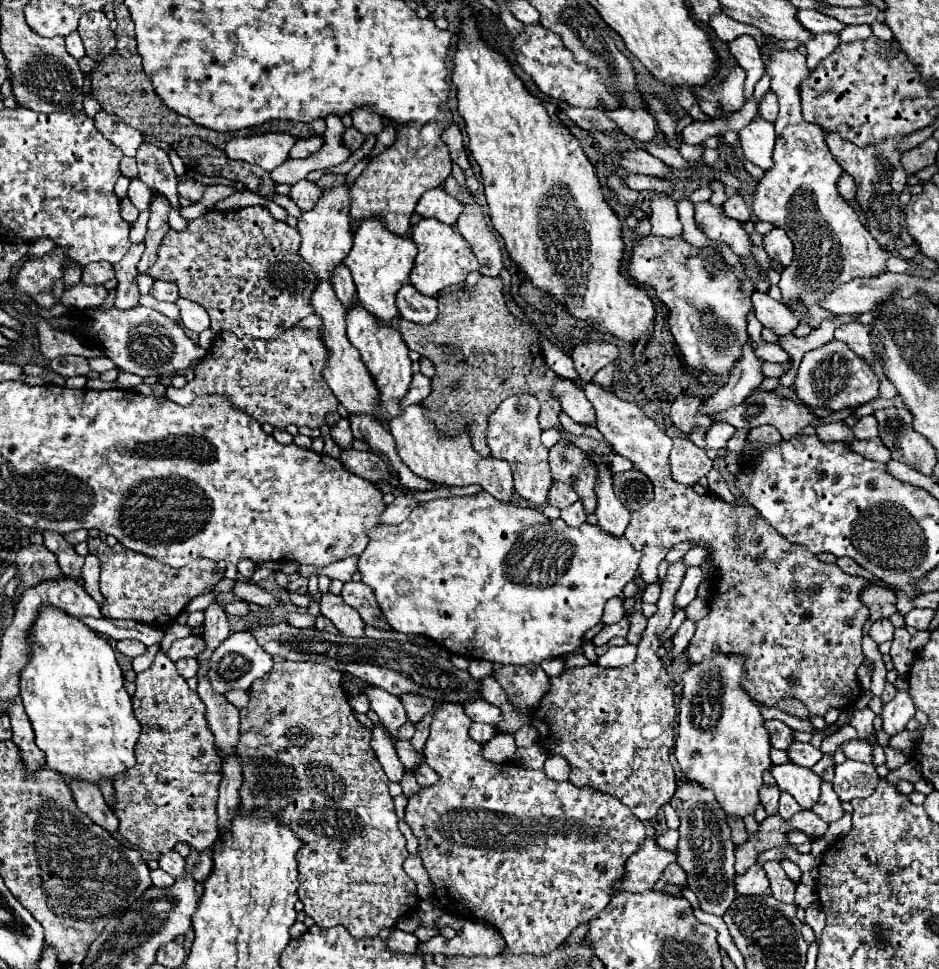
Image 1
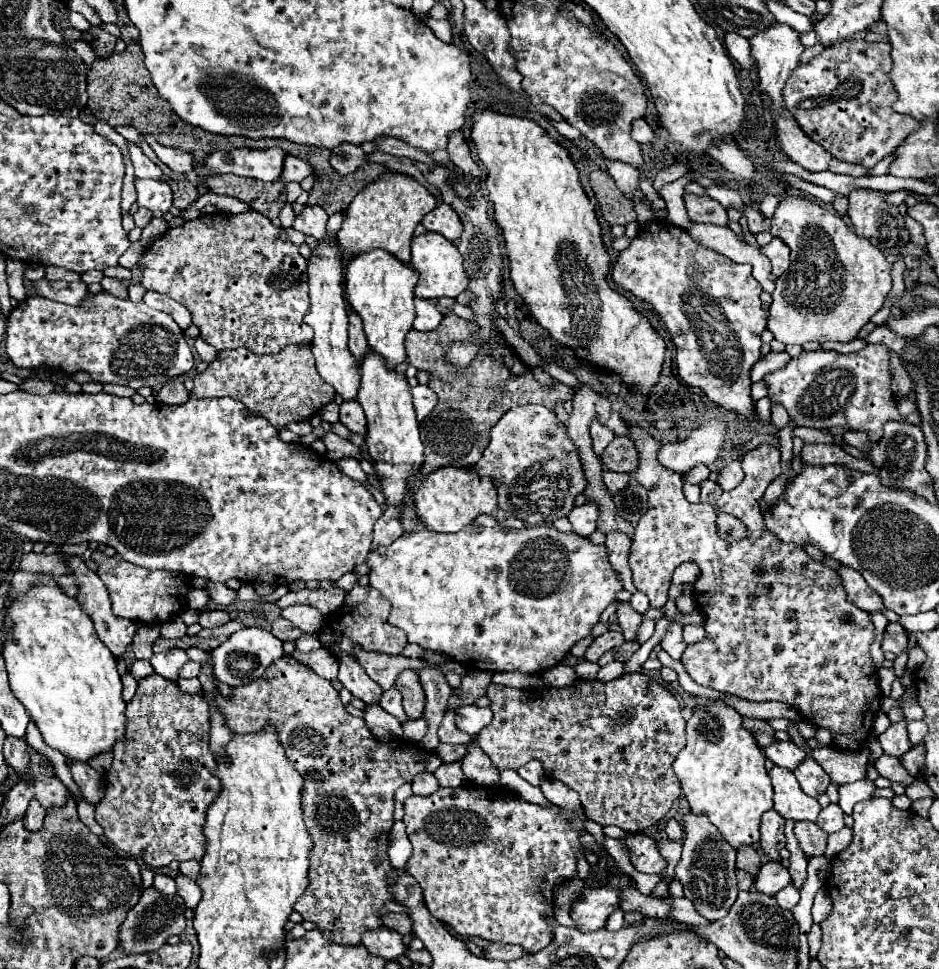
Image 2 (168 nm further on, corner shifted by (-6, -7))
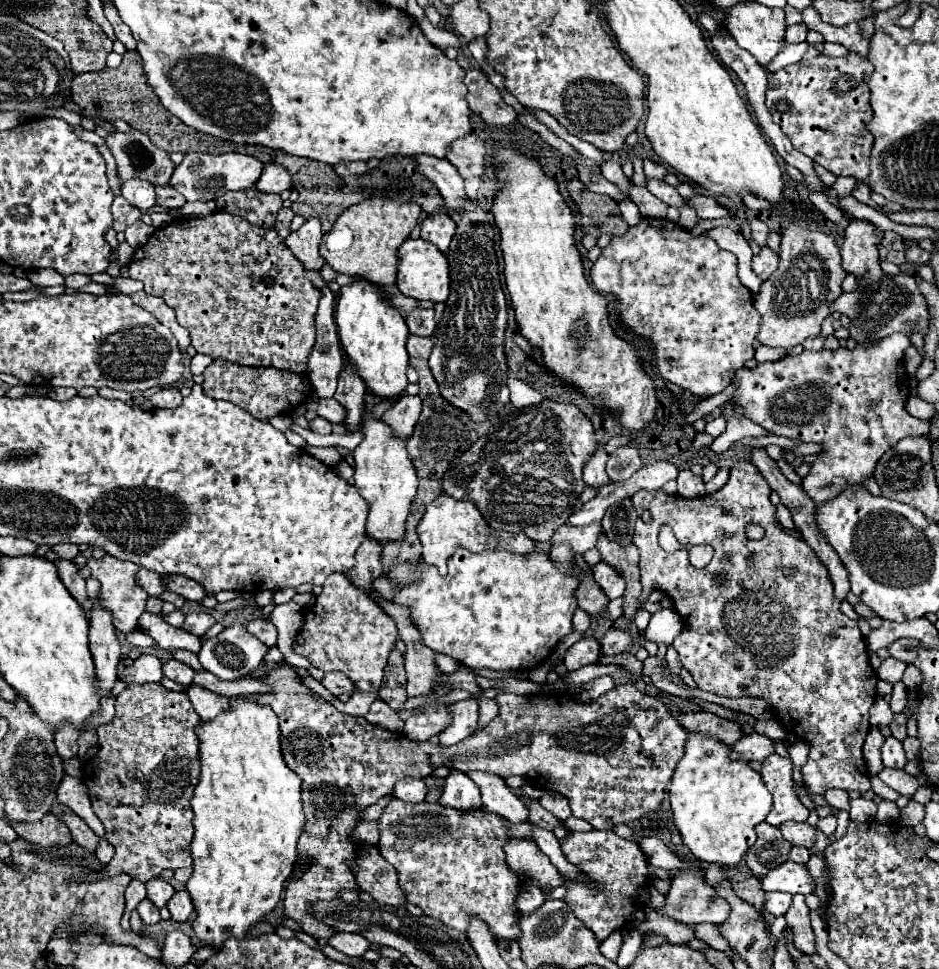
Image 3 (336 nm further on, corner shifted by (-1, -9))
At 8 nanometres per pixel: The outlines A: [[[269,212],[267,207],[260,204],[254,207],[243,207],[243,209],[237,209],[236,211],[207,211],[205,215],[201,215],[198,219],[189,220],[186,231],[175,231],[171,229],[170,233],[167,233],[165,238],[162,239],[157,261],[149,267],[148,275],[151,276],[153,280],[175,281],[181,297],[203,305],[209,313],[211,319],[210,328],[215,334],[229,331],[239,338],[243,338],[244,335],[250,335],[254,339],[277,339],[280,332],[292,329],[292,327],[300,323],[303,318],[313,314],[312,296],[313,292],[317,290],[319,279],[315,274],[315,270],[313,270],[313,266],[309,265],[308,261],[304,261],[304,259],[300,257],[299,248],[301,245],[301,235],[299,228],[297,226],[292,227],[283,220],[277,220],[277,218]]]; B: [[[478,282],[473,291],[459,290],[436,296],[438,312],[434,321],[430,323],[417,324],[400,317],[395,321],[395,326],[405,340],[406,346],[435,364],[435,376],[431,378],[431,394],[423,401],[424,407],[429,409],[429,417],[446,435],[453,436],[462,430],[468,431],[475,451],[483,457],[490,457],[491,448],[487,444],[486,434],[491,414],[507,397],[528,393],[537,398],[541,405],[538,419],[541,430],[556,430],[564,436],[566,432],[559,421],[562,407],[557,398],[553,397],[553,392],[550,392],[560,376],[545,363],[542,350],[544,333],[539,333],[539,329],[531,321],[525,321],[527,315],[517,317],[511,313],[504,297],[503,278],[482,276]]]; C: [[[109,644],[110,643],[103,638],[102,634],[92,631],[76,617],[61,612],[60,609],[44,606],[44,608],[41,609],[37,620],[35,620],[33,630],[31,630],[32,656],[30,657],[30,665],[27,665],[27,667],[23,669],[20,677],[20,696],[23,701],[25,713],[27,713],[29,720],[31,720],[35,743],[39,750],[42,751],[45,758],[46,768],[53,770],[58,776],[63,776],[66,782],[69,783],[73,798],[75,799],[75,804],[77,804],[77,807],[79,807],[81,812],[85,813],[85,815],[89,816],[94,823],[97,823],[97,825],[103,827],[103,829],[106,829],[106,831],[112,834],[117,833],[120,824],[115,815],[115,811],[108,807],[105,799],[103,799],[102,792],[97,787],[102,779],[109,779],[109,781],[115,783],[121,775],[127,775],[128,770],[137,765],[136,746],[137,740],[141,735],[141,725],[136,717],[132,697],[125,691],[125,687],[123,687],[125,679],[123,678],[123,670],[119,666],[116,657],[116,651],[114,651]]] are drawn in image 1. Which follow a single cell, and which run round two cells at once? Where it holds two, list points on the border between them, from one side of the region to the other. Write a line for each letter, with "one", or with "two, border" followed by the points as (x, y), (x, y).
A: one
B: one
C: two, border (69, 783), (85, 782), (91, 783), (96, 787)

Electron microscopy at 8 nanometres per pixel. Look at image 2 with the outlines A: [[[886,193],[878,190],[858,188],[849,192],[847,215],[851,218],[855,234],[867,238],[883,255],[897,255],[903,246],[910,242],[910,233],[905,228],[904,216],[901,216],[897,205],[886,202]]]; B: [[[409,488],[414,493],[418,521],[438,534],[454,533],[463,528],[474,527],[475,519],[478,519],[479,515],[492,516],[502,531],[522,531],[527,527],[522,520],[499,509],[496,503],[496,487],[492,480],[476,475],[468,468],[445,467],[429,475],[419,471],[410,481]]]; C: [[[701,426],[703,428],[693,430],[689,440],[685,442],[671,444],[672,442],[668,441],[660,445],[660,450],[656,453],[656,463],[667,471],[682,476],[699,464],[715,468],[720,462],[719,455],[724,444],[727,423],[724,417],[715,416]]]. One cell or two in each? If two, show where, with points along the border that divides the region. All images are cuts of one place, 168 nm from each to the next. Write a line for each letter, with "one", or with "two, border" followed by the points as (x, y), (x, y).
A: one
B: one
C: one

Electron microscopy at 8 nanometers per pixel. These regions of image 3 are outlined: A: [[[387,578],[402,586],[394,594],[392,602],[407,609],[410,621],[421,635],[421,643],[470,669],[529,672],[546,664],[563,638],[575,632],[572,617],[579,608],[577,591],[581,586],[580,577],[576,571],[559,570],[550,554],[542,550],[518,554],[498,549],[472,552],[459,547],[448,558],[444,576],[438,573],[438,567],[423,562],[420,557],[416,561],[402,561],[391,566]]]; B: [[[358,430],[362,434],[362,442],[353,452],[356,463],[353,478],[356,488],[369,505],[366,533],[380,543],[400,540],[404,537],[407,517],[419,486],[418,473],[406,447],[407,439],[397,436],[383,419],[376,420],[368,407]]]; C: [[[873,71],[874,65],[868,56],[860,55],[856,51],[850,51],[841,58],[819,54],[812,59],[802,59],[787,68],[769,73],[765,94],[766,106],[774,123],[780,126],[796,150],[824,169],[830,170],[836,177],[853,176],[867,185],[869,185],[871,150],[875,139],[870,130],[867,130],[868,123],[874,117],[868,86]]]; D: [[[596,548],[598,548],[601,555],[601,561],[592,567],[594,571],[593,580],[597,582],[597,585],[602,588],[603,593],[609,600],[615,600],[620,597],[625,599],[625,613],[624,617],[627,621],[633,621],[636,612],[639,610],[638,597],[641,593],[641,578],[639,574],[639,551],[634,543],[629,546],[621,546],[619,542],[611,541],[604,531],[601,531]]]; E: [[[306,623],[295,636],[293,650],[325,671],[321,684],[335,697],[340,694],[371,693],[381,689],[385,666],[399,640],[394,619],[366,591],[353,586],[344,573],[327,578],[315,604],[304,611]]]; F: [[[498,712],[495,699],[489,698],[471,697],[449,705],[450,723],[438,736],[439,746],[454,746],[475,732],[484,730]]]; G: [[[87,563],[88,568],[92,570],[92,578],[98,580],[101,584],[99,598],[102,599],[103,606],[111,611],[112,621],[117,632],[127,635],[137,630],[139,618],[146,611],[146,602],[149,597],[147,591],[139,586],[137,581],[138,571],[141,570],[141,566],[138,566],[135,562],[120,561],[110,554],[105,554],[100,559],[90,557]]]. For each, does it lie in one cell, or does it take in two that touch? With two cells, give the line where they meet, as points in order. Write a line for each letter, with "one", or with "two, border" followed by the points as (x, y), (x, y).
A: one
B: one
C: one
D: two, border (601, 561), (607, 561), (622, 576), (625, 582), (623, 596)
E: two, border (325, 671), (340, 670), (359, 692)
F: two, border (479, 699), (477, 702), (477, 730)
G: one

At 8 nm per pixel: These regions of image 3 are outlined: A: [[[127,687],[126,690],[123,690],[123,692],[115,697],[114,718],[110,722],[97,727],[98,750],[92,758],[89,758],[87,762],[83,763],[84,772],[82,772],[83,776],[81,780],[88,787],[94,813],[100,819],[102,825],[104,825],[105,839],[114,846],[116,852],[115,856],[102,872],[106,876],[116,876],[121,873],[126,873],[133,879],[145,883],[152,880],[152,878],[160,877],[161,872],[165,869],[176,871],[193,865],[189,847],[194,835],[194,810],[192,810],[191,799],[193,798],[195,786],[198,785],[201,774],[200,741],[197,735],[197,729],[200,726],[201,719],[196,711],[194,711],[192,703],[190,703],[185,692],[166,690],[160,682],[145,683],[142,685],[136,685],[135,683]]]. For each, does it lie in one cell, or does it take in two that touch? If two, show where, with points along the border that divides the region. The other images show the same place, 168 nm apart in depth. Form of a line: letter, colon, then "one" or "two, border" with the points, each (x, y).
A: one

